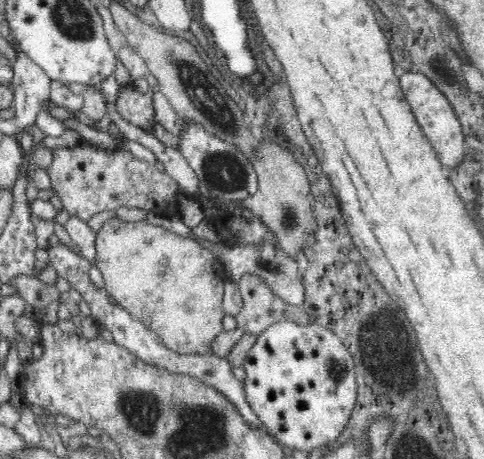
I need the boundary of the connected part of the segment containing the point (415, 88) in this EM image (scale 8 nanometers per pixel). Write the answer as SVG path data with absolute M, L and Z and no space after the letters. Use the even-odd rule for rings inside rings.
M414 70L402 74L398 78L398 82L404 93L405 102L409 104L418 126L436 151L441 164L446 171L456 168L465 158L465 138L458 118L452 110L452 105L444 97L444 93L436 88L436 85L427 76L424 76L424 73L417 73Z

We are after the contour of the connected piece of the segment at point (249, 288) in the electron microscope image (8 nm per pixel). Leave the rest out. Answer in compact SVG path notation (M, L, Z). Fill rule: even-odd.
M244 274L237 284L244 303L235 317L237 326L246 333L259 335L271 324L294 318L293 308L270 291L258 274Z

